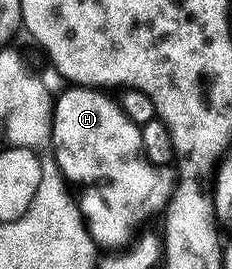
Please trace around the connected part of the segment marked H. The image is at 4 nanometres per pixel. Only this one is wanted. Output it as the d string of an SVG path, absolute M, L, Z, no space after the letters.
M70 86L67 89L67 92L62 92L59 96L57 93L53 101L54 121L50 142L54 150L54 160L58 163L67 185L75 189L78 187L82 191L82 219L86 221L86 229L95 245L102 247L103 244L110 248L106 250L118 250L135 239L139 231L137 228L145 220L152 219L157 212L159 215L165 209L166 203L170 201L176 176L169 167L156 165L143 154L141 127L130 121L128 114L124 114L121 103L115 97L114 100L110 97L113 95L97 88Z

